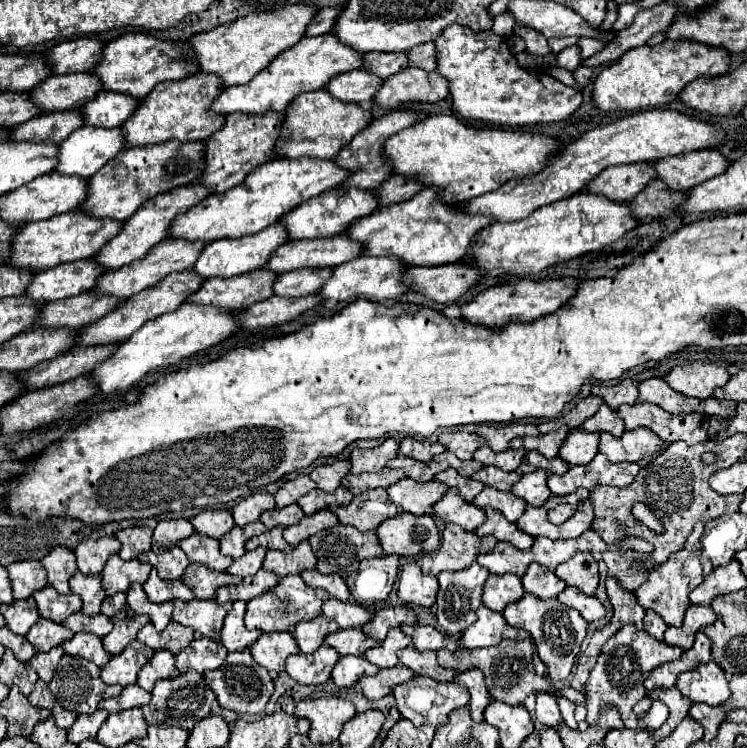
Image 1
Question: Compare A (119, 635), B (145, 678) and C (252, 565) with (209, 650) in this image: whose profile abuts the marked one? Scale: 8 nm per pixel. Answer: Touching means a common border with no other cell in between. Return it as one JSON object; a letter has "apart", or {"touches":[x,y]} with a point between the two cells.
{"A":"apart","B":{"touches":[175,665]},"C":"apart"}

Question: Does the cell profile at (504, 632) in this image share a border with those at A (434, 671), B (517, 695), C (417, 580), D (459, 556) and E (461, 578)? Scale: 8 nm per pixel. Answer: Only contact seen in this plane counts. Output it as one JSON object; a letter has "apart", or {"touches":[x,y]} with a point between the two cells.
{"A":"apart","B":{"touches":[497,643]},"C":"apart","D":"apart","E":{"touches":[474,622]}}

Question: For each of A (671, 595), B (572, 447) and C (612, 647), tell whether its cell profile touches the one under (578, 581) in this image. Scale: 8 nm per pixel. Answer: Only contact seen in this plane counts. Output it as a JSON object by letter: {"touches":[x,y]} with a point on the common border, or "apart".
{"A":"apart","B":"apart","C":"apart"}

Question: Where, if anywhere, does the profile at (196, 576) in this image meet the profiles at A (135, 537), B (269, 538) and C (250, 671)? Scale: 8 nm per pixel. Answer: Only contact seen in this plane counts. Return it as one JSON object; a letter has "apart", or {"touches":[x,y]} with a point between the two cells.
{"A":"apart","B":"apart","C":"apart"}

